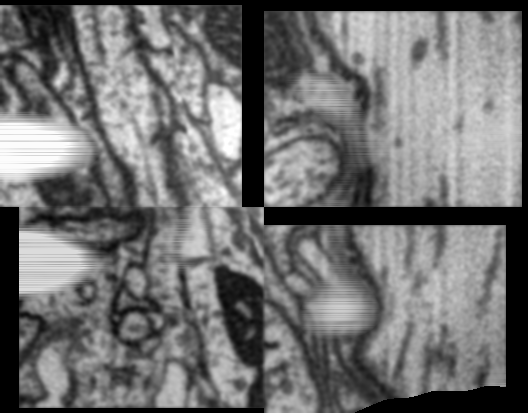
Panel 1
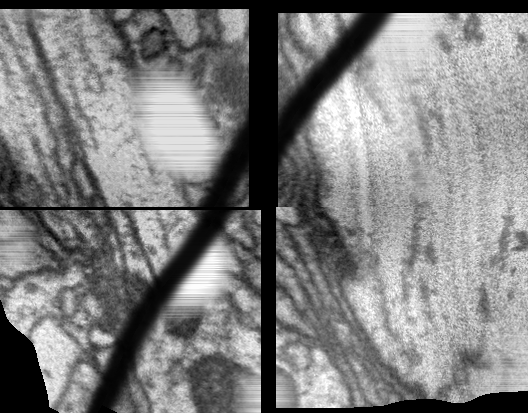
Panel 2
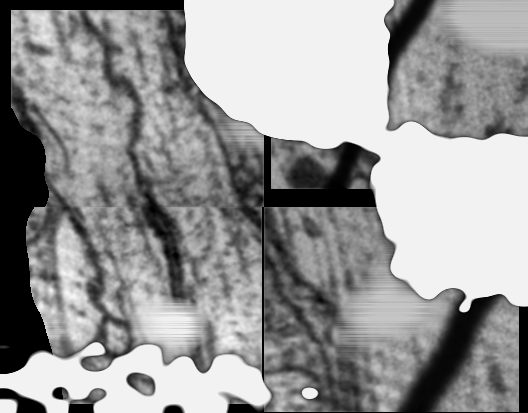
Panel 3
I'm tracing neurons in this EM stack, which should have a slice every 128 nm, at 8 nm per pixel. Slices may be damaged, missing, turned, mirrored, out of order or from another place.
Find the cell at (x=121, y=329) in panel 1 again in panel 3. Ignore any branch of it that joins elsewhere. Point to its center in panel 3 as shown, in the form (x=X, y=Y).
(x=116, y=339)

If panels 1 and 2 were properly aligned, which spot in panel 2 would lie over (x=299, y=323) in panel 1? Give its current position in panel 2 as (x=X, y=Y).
(x=306, y=294)

